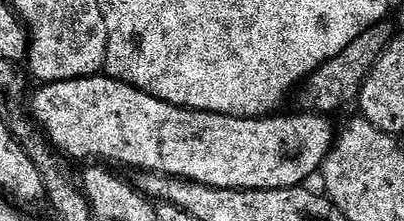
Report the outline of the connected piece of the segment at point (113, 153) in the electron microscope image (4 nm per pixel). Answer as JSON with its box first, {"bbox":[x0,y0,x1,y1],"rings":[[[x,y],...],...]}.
{"bbox":[29,74,337,190],"rings":[[[106,74],[98,76],[86,76],[80,80],[59,80],[55,84],[43,84],[40,92],[36,94],[35,101],[29,104],[36,122],[39,124],[51,141],[53,147],[59,149],[68,158],[75,156],[96,156],[96,161],[111,162],[107,160],[115,159],[119,164],[128,164],[134,170],[144,170],[146,172],[160,172],[163,176],[180,176],[182,180],[193,180],[208,184],[214,188],[244,188],[245,190],[277,190],[278,188],[298,188],[308,183],[307,179],[311,175],[318,173],[322,169],[325,158],[331,152],[335,144],[337,128],[330,124],[328,117],[315,112],[300,111],[299,116],[279,116],[280,114],[268,114],[258,118],[249,116],[226,116],[220,112],[196,112],[194,108],[178,108],[175,104],[170,104],[164,100],[158,100],[156,96],[149,92],[142,92],[139,88],[134,88],[132,84],[125,84],[121,80],[114,79]]]}

